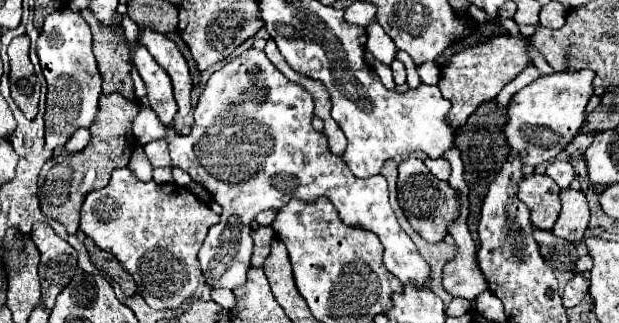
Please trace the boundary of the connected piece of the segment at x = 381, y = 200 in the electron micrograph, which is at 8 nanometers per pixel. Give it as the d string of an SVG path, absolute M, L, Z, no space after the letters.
M248 49L230 63L226 63L220 71L212 73L208 79L202 95L198 97L198 105L194 111L194 127L190 135L178 135L176 131L166 125L160 125L160 119L152 113L152 107L148 105L146 97L140 99L140 113L134 119L134 135L140 145L150 143L152 139L168 137L170 145L170 159L172 167L178 167L186 171L192 181L206 187L214 201L222 205L222 217L220 223L210 227L208 237L204 239L204 245L198 253L202 273L206 277L206 283L210 287L226 287L234 289L244 285L246 271L250 267L252 257L252 237L250 237L250 221L264 209L280 209L290 199L302 199L302 201L314 201L318 197L328 197L332 205L338 209L340 221L344 225L360 227L366 231L372 231L380 243L384 245L384 265L386 269L396 275L402 283L414 283L414 285L426 285L428 283L428 263L420 257L414 241L402 231L398 225L394 211L388 203L388 183L382 175L374 175L370 179L360 179L350 173L342 157L330 153L328 139L324 133L314 131L312 127L314 117L314 101L312 95L296 85L290 83L266 57L264 51Z

